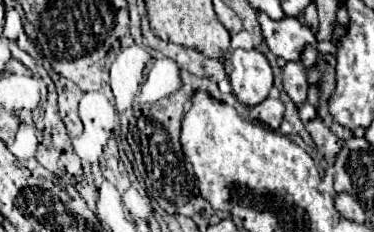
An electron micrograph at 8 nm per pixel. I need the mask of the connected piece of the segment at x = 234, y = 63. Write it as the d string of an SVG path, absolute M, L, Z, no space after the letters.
M235 49L225 61L225 69L231 79L233 93L243 105L255 107L269 97L273 87L273 73L267 57L261 51Z

